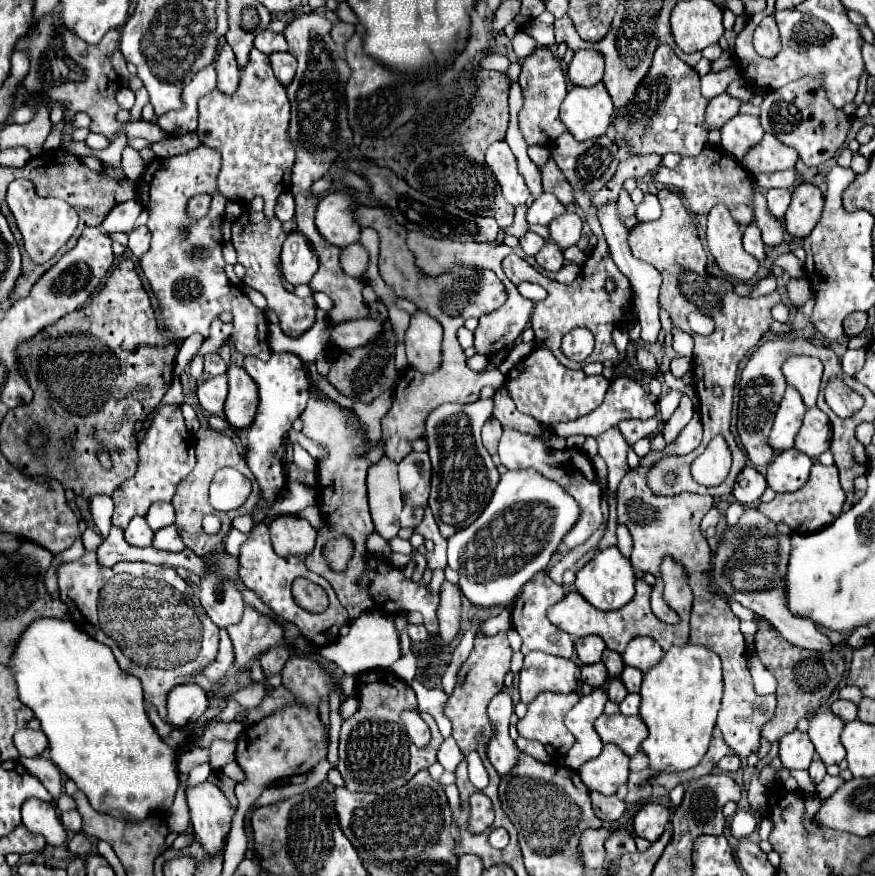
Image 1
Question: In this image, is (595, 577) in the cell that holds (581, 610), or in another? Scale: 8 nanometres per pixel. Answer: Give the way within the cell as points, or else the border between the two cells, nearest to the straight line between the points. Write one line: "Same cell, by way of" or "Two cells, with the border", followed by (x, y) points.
Two cells, with the border (572, 588), (578, 591), (578, 594), (581, 594), (582, 598), (586, 599), (586, 602), (589, 602), (598, 610), (611, 612), (626, 606)

